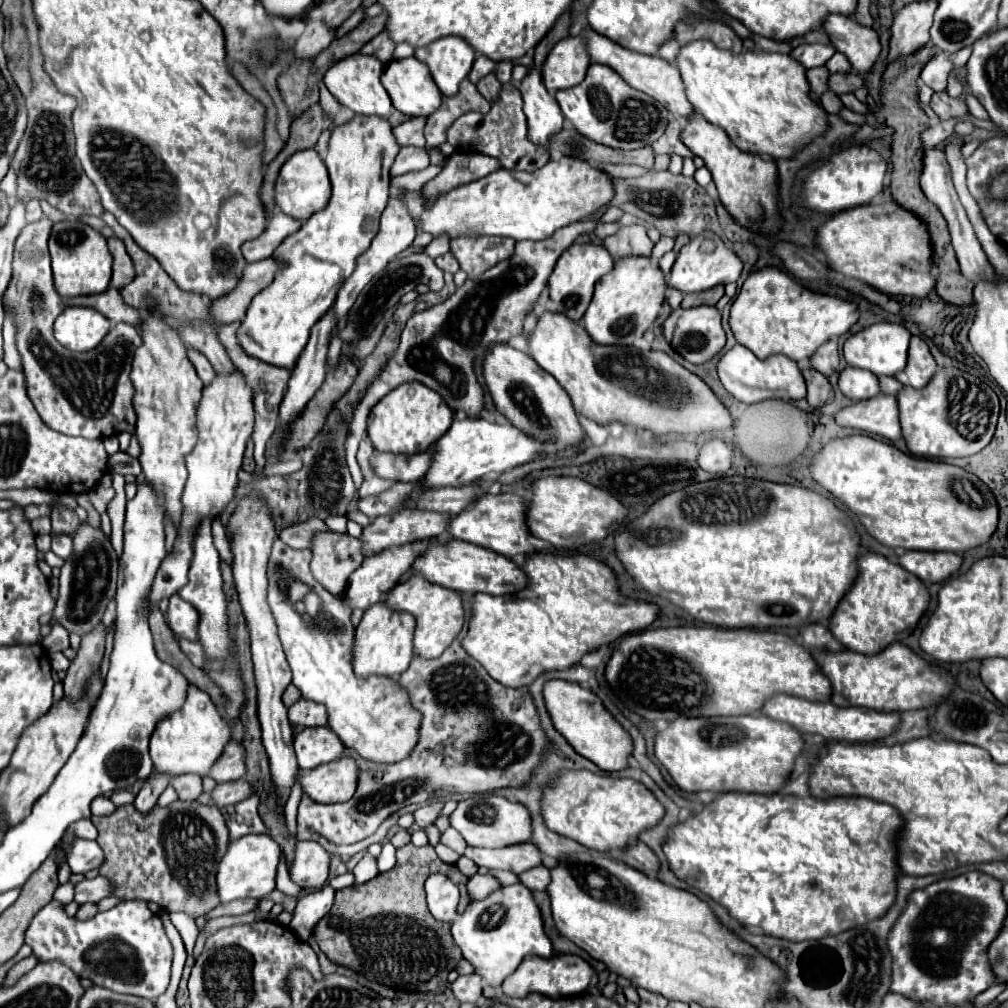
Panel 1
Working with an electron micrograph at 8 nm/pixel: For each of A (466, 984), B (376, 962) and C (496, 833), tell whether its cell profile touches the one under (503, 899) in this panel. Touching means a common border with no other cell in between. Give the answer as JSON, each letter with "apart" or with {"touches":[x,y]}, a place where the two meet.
{"A":{"touches":[480,977]},"B":{"touches":[455,941]},"C":"apart"}

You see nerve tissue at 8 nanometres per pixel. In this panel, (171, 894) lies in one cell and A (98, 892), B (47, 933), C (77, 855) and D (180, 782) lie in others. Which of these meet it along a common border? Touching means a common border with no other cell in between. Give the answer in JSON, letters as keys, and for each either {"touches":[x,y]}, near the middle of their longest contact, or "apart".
{"A":{"touches":[108,881]},"B":{"touches":[136,899]},"C":{"touches":[102,851]},"D":{"touches":[188,800]}}

